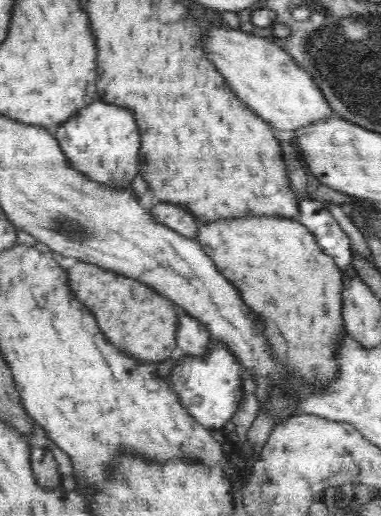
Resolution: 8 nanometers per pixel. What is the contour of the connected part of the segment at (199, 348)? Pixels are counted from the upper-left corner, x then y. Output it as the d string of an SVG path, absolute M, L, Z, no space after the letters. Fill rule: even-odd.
M180 309L179 330L176 335L176 352L174 356L203 357L210 352L211 335L206 325L194 319Z

